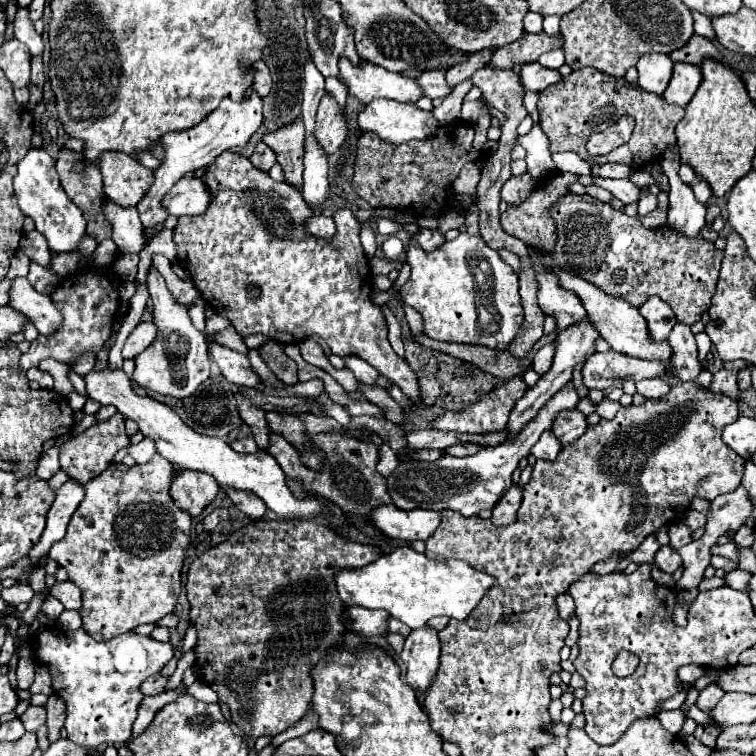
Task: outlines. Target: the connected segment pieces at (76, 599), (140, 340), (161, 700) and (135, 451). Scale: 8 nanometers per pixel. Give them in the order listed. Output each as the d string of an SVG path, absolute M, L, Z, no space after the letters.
M71 580L55 582L55 586L51 586L51 596L57 598L65 606L65 610L79 610L81 608L81 592Z
M139 322L125 342L123 358L135 358L137 354L141 354L155 340L155 336L157 336L157 326L153 322Z
M179 686L179 688L175 688L175 690L161 692L161 694L157 694L157 696L145 696L143 702L141 702L141 706L139 706L139 716L137 716L135 726L133 726L133 736L137 736L143 728L149 726L149 722L151 722L153 716L155 716L155 712L157 712L163 704L169 704L171 700L175 700L175 698L181 696L183 692L185 692L183 686Z
M143 438L139 444L129 446L129 456L133 456L137 464L149 462L155 452L157 452L157 448L153 446L153 440L149 440L149 438Z

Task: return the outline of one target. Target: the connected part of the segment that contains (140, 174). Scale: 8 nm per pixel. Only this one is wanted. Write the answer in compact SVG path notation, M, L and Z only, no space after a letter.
M105 152L99 160L99 168L103 174L105 194L117 206L137 206L141 194L149 190L149 182L153 182L153 170L141 166L123 152Z

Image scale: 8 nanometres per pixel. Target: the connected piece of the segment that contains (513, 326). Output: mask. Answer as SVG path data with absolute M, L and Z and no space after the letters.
M463 232L429 254L417 242L409 242L407 264L411 266L411 278L399 292L421 314L423 334L443 342L507 350L525 320L517 274L481 236Z

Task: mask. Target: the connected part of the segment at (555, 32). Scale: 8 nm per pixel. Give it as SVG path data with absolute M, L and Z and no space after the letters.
M547 16L543 20L543 32L549 34L549 36L559 36L561 34L560 21L559 16Z

